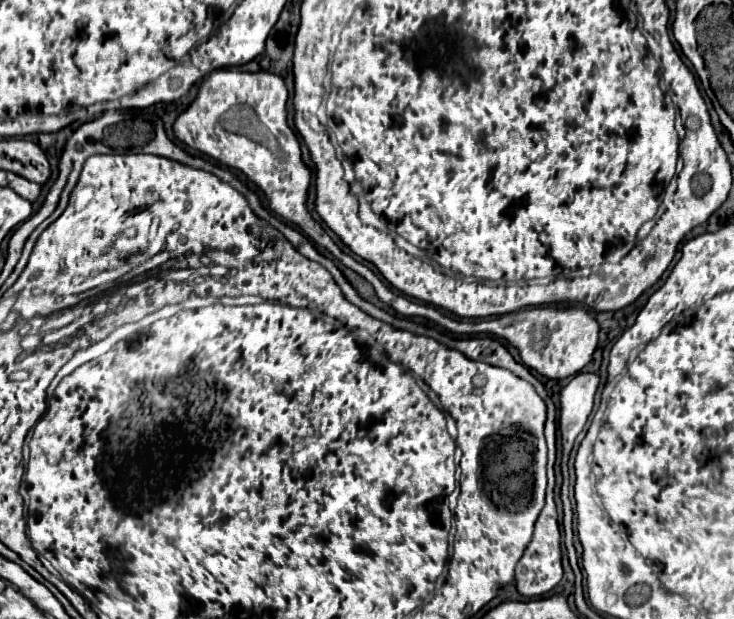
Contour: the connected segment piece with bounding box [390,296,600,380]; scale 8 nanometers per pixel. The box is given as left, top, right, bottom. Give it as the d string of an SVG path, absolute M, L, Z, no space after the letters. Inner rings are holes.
M397 296L391 303L391 308L402 316L420 316L426 320L432 320L441 329L448 330L451 334L490 334L496 338L506 340L514 348L520 350L522 362L526 368L536 370L540 376L550 380L562 380L568 376L578 374L590 360L598 346L598 322L584 310L584 308L526 308L512 314L504 314L492 320L480 320L480 322L468 322L464 320L452 320L450 316L444 316L442 311L422 302L414 303L406 296Z

